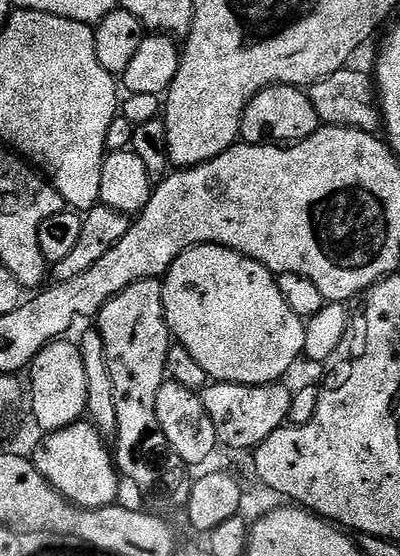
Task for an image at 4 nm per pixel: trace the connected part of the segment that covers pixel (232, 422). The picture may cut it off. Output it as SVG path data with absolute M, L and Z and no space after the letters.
M226 381L210 383L201 390L199 396L207 415L211 415L211 423L215 423L215 435L222 446L229 449L256 450L272 433L282 428L288 422L293 393L284 389L284 384L274 383L271 385L232 385Z

